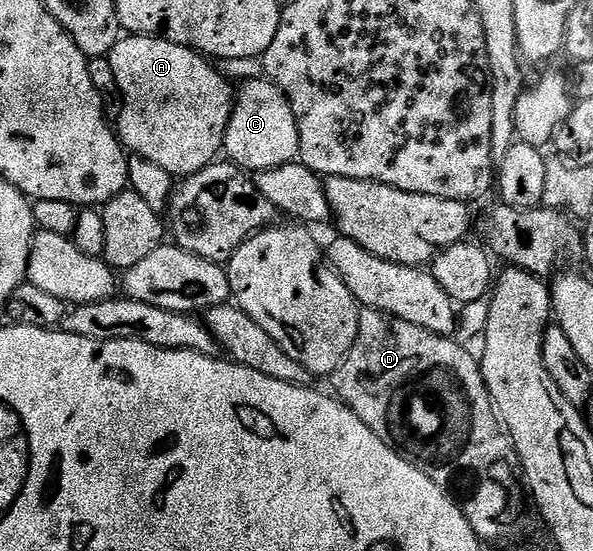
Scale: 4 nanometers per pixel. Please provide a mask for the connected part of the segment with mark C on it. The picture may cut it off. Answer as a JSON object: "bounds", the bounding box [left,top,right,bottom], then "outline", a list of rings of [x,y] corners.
{"bounds":[223,78,299,173],"outline":[[[258,78],[238,88],[235,108],[231,110],[231,120],[223,138],[226,158],[248,173],[268,171],[296,162],[299,157],[297,121],[285,93],[270,79]]]}

